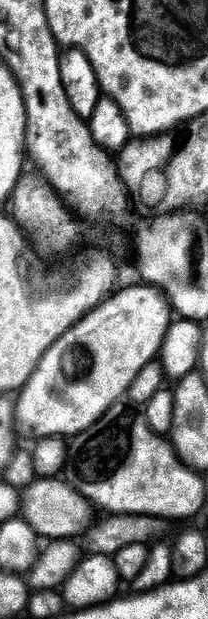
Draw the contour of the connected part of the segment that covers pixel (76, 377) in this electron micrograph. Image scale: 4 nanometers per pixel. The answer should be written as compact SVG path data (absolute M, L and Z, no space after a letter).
M138 284L128 290L116 289L110 298L106 298L96 310L91 310L79 323L37 364L33 376L23 386L17 398L17 418L39 438L65 438L85 432L97 424L105 415L116 409L119 401L126 399L130 386L146 365L154 363L160 357L163 341L173 323L173 311L170 302L154 286Z

